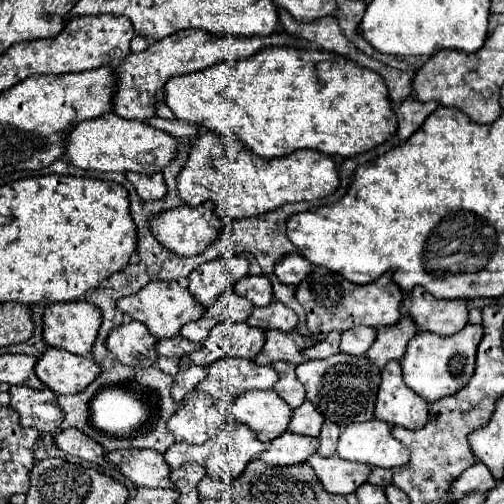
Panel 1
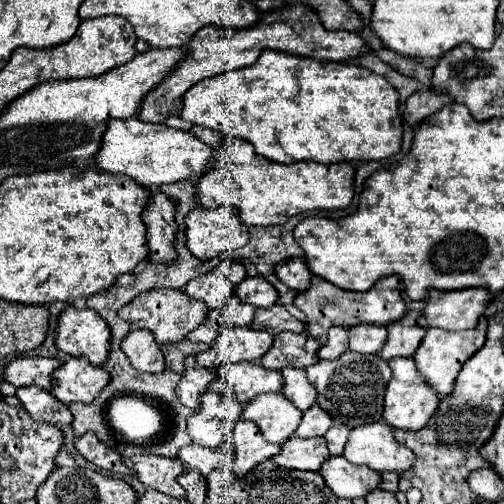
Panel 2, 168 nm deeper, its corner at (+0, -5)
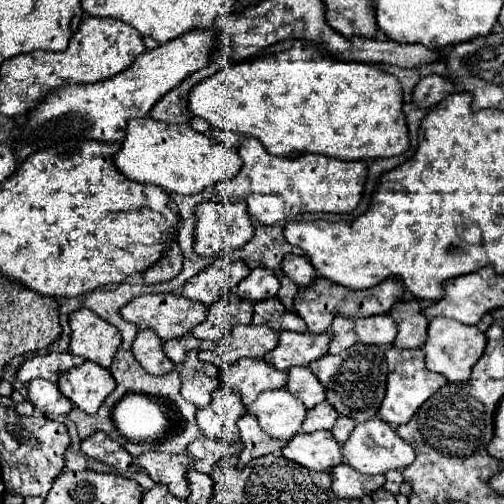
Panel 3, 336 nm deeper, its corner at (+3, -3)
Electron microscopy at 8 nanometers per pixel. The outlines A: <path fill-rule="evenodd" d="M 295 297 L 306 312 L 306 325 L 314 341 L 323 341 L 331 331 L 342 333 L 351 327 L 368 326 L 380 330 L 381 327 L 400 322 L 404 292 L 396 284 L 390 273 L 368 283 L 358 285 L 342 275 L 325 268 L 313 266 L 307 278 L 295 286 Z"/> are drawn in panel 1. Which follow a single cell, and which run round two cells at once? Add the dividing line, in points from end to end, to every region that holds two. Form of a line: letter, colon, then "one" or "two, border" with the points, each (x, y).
A: one

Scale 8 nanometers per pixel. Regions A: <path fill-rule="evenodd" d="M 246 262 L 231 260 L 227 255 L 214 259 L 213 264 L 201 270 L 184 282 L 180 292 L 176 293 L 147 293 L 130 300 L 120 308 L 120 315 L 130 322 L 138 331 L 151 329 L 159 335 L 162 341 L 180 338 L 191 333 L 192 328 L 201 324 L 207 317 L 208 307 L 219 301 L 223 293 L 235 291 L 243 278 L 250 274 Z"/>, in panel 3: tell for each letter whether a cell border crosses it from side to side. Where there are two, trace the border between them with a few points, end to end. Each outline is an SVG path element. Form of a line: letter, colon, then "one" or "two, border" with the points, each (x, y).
A: two, border (178, 293), (189, 299), (200, 301), (207, 307)

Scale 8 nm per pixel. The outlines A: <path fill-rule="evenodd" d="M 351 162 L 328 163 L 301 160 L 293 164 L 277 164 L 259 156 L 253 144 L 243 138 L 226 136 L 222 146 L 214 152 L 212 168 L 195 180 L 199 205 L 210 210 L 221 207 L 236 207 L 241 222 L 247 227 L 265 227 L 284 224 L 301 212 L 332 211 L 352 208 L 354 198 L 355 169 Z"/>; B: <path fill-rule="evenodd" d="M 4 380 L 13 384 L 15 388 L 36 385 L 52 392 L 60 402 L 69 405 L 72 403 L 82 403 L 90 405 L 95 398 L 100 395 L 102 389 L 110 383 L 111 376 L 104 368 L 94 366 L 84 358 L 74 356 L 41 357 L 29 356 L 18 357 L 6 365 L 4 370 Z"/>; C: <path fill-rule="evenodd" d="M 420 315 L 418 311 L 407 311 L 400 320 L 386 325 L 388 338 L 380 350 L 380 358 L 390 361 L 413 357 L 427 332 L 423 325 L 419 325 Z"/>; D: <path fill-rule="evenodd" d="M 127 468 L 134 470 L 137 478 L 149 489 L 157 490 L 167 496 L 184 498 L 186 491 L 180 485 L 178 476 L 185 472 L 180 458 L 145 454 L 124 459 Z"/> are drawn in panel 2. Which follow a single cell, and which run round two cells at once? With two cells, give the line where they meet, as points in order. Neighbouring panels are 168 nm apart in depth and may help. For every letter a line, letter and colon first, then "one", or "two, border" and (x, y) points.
A: one
B: two, border (65, 356), (64, 361), (51, 375), (52, 382), (49, 389)
C: one
D: one

